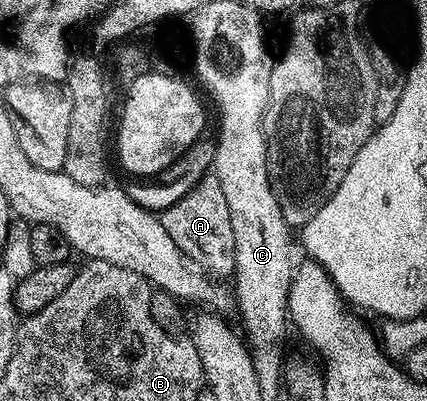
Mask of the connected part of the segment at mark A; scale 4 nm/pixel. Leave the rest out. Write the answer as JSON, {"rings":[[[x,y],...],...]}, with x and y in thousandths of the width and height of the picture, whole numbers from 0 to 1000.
{"rings":[[[480,436],[426,496],[372,534],[389,586],[473,678],[499,696],[541,693],[553,676],[548,646],[548,566],[539,566],[539,516],[520,486],[520,456],[501,436]]]}

